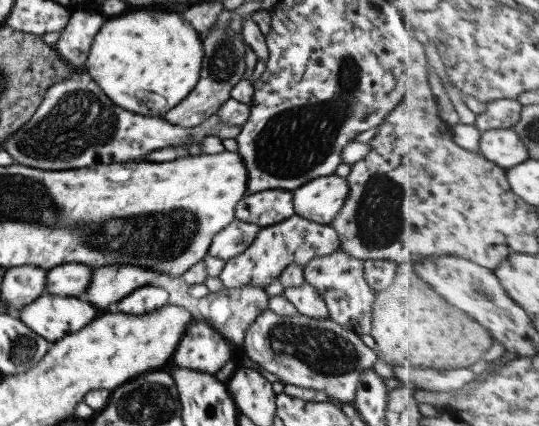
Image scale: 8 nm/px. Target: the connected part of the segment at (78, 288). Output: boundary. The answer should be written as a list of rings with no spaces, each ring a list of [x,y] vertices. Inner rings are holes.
[[[77,263],[59,265],[55,269],[46,271],[44,279],[44,293],[53,295],[71,295],[77,297],[89,285],[91,269]]]

